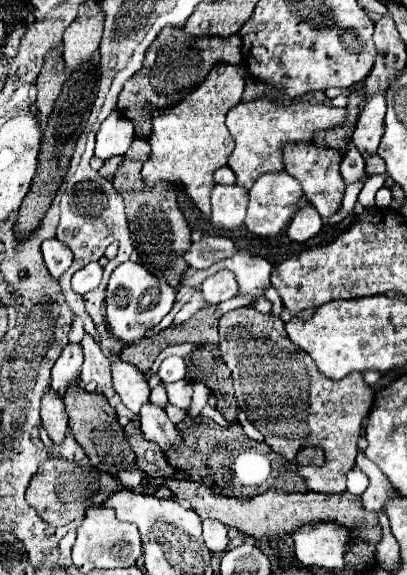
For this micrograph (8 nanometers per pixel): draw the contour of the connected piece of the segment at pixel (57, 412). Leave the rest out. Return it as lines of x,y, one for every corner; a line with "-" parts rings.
47,390
43,394
41,420
43,420
43,428
47,430
49,438
55,444
61,444
67,434
67,412
65,412
63,400
57,394
53,394
51,390

